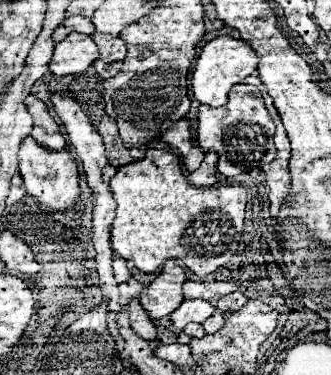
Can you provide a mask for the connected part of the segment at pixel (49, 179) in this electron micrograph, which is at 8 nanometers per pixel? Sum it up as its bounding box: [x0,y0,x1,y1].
[19,137,79,211]

